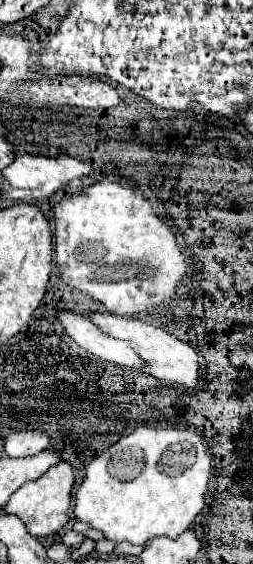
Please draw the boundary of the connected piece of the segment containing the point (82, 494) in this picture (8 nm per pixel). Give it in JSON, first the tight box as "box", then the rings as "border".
{"box":[74,425,212,545],"border":[[[142,425],[96,457],[76,491],[74,515],[104,531],[106,539],[144,545],[158,535],[176,539],[204,509],[212,475],[210,455],[192,429],[154,429]]]}

